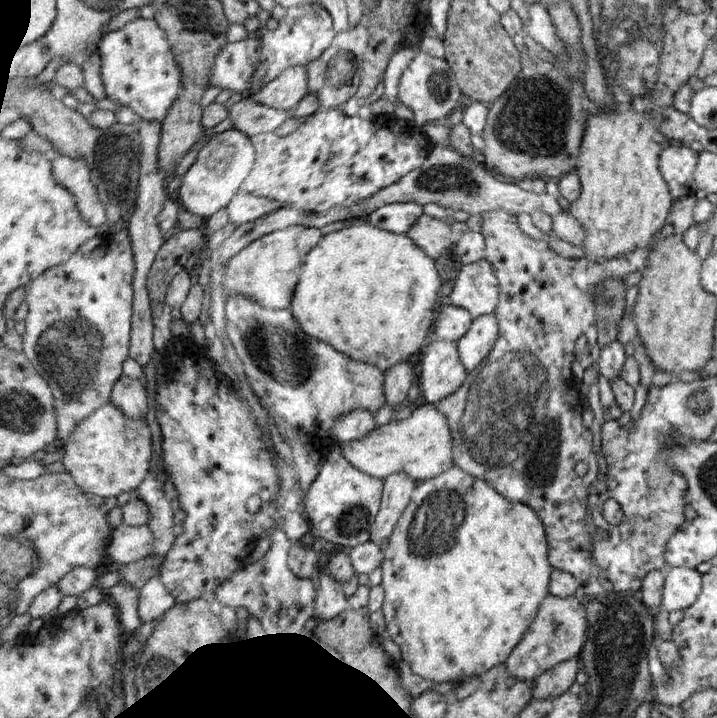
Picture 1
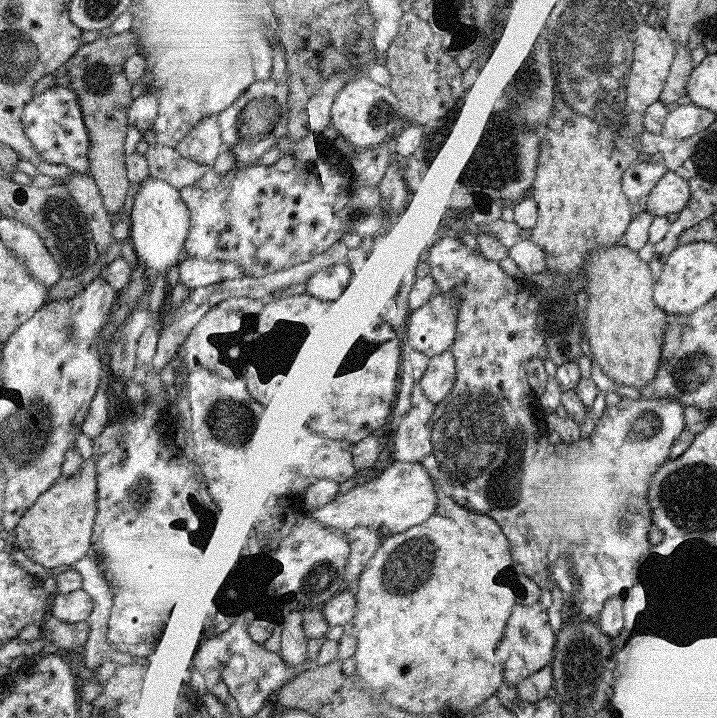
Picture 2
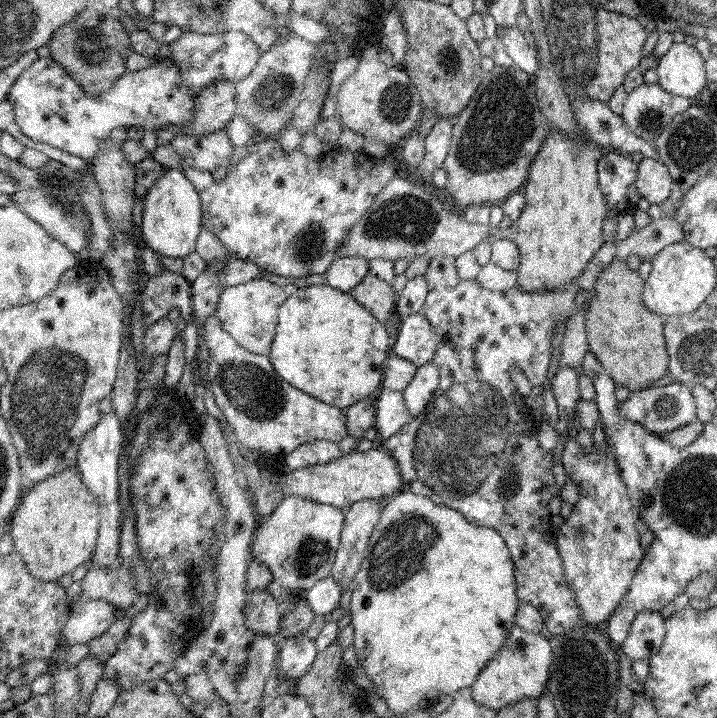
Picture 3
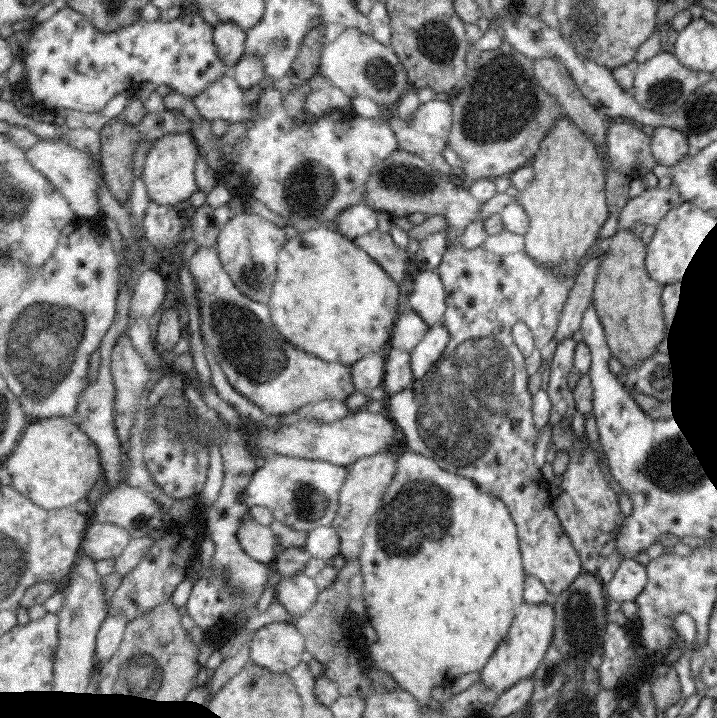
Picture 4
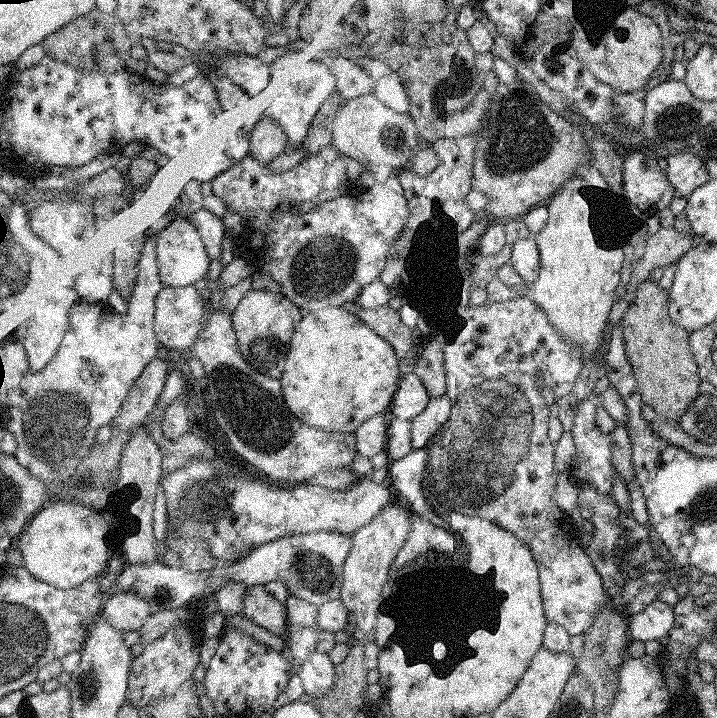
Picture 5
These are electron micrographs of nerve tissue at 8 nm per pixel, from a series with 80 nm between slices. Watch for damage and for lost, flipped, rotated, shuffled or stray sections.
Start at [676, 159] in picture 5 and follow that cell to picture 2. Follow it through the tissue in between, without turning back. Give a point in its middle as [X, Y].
[670, 197]

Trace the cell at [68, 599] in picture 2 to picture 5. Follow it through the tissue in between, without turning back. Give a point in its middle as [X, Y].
[126, 611]

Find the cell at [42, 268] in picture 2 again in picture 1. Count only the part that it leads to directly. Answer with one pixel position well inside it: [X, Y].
[73, 173]

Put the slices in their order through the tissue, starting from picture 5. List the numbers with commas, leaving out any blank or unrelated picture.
5, 4, 3, 1, 2

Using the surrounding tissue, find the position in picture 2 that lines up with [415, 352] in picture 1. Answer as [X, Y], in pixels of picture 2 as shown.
[388, 422]

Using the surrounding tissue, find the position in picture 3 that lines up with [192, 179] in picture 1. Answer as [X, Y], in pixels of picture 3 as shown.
[147, 214]

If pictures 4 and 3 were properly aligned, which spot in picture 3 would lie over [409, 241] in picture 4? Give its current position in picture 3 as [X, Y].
[398, 285]

